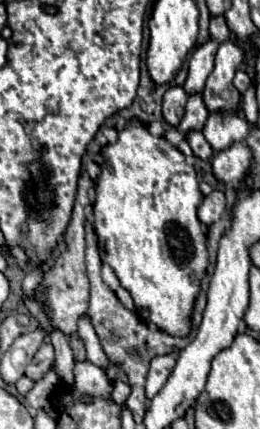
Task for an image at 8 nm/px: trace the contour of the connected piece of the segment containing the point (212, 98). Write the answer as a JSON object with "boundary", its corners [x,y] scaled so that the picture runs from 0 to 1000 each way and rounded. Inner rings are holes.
{"boundary":[[[862,96],[831,124],[831,152],[792,184],[777,226],[800,254],[908,254],[923,217],[900,207],[892,184],[938,142],[938,110],[915,96]]]}

